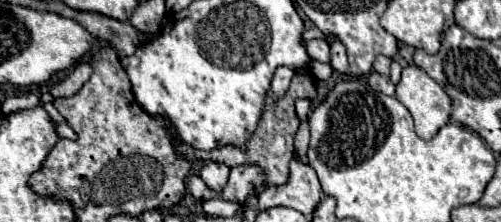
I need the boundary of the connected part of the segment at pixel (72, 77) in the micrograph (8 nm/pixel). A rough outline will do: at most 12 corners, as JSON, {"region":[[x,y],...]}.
{"region":[[80,63],[62,83],[52,97],[70,97],[90,77],[90,65]]}

